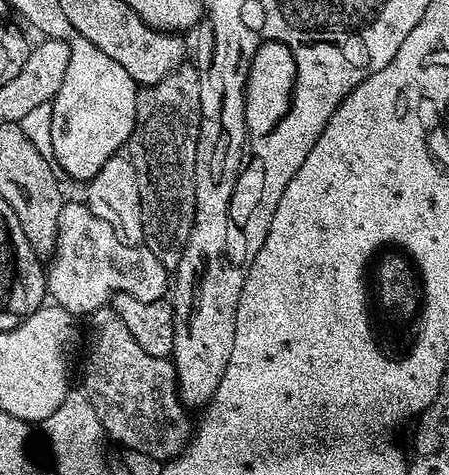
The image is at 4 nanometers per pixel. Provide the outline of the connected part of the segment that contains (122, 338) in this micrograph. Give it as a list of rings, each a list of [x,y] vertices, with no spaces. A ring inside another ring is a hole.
[[[114,308],[94,310],[89,320],[95,338],[87,349],[87,362],[83,365],[83,385],[87,388],[88,399],[91,400],[90,408],[99,416],[103,425],[104,434],[110,440],[112,437],[125,445],[133,445],[151,457],[178,458],[184,452],[183,444],[187,441],[187,432],[191,425],[187,422],[188,410],[179,399],[174,364],[168,358],[149,355],[149,351],[143,350],[141,343],[137,343],[137,339],[129,335],[129,327],[125,327]]]

